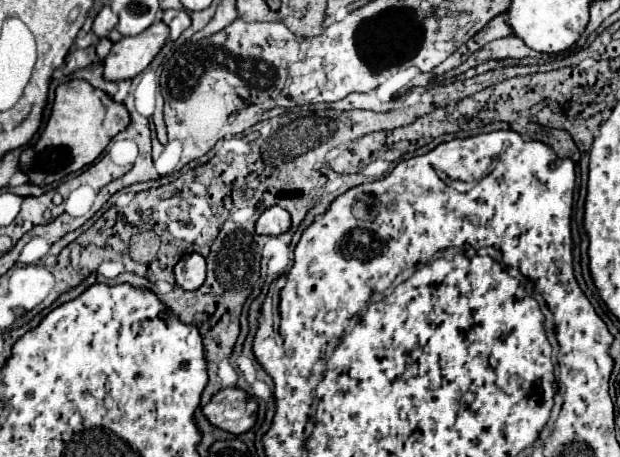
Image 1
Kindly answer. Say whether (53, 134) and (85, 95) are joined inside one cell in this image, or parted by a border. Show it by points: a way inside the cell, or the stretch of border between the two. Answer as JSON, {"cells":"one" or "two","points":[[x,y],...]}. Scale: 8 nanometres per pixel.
{"cells":"one","points":[[77,123]]}

